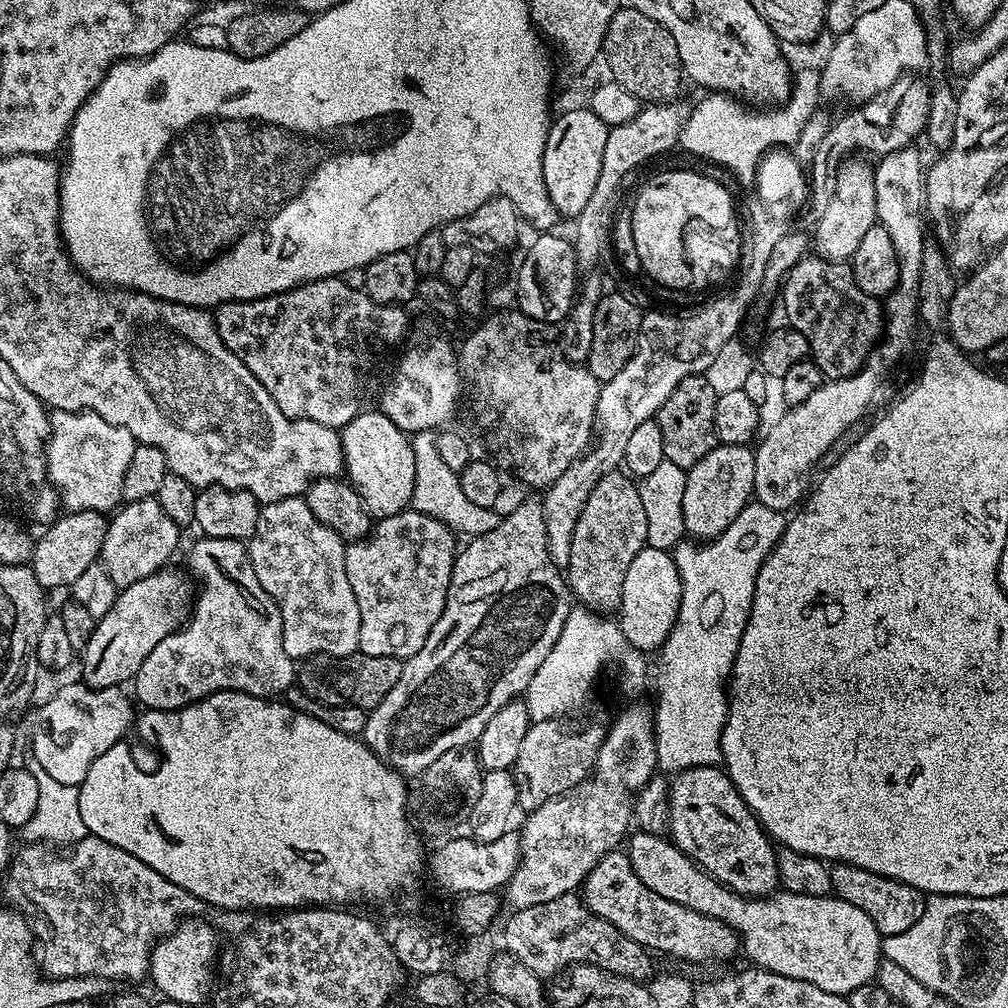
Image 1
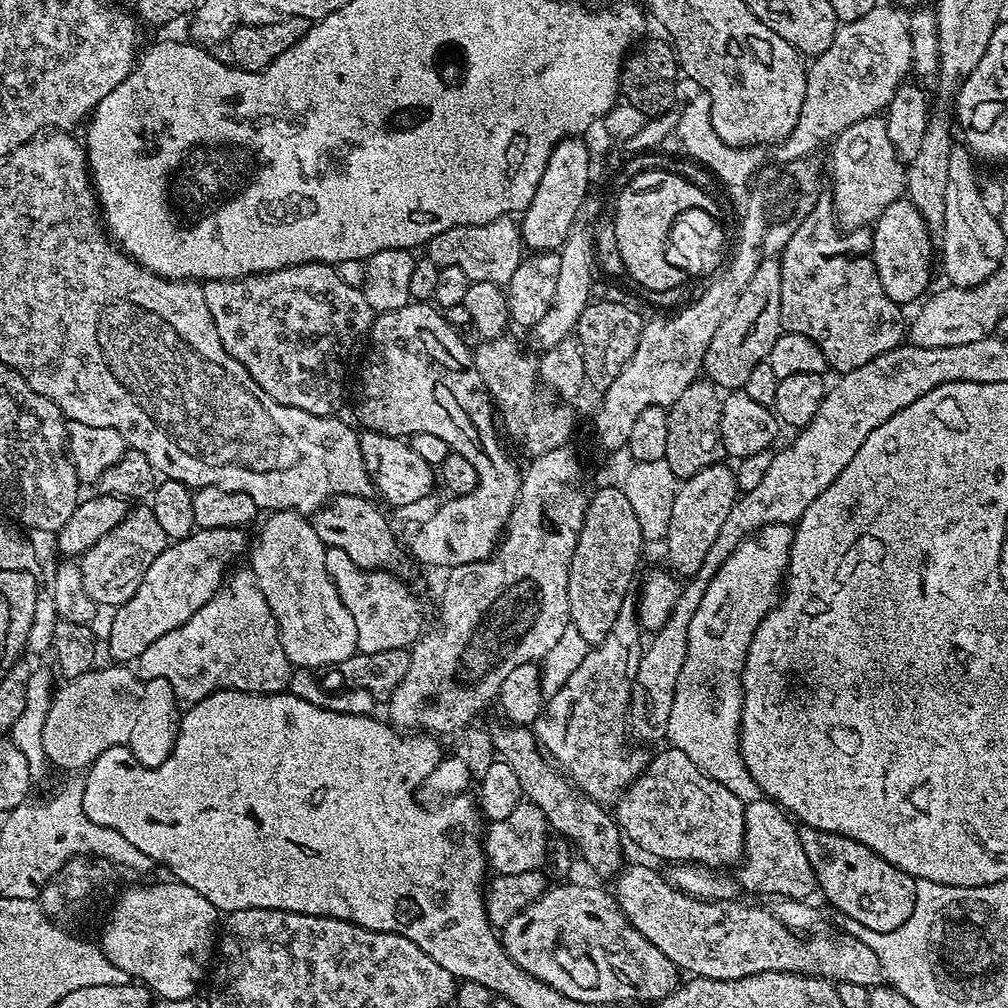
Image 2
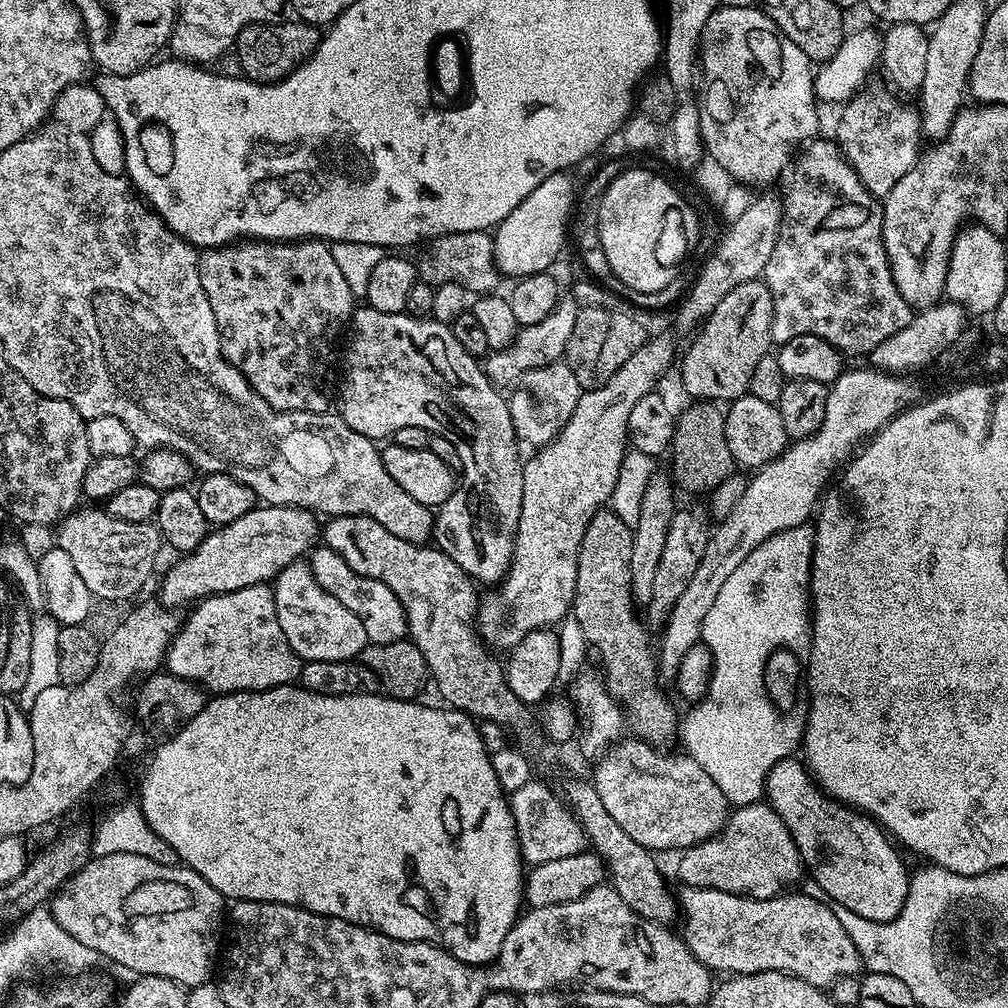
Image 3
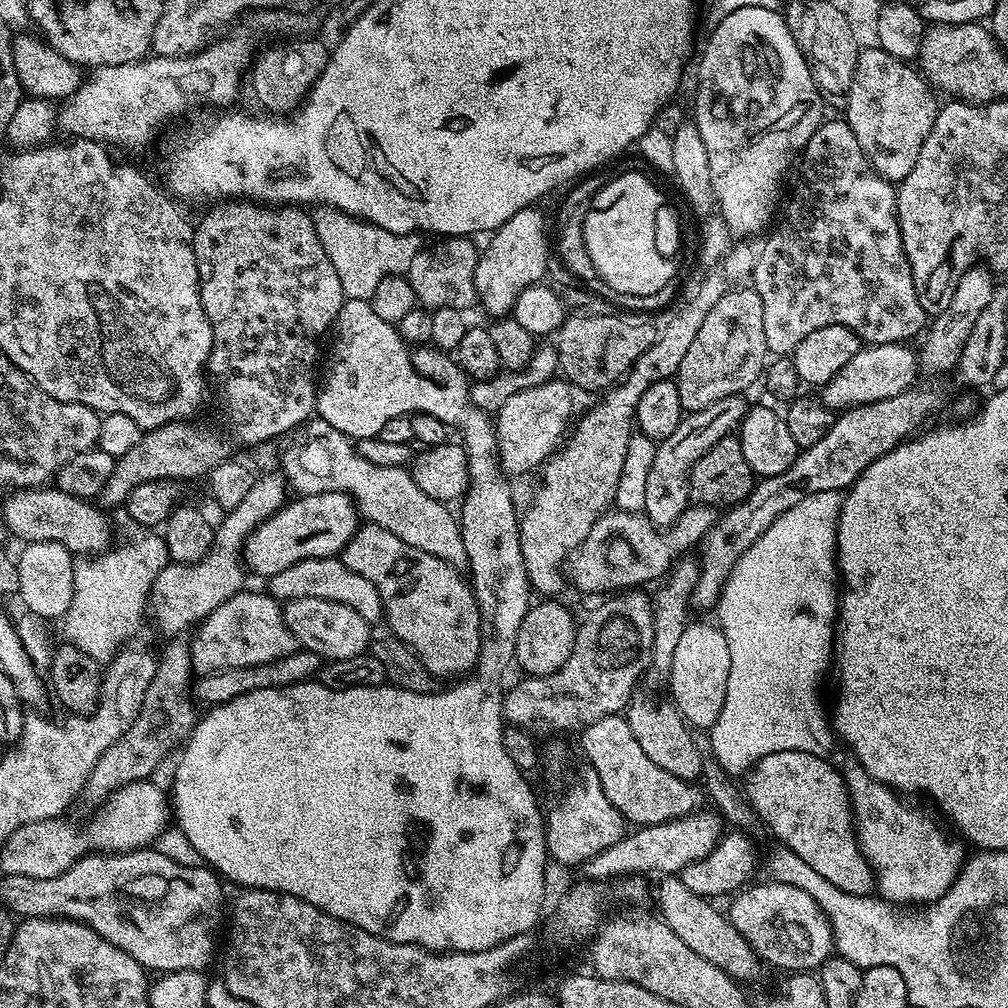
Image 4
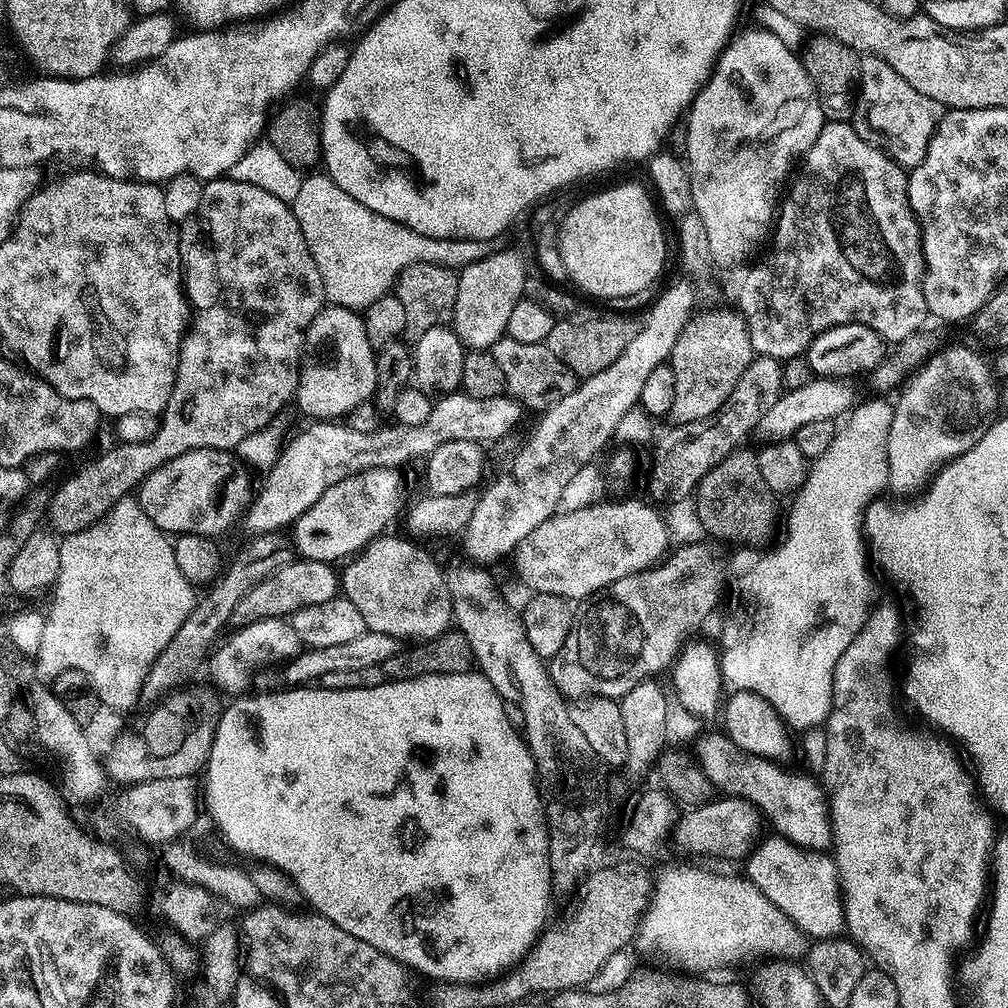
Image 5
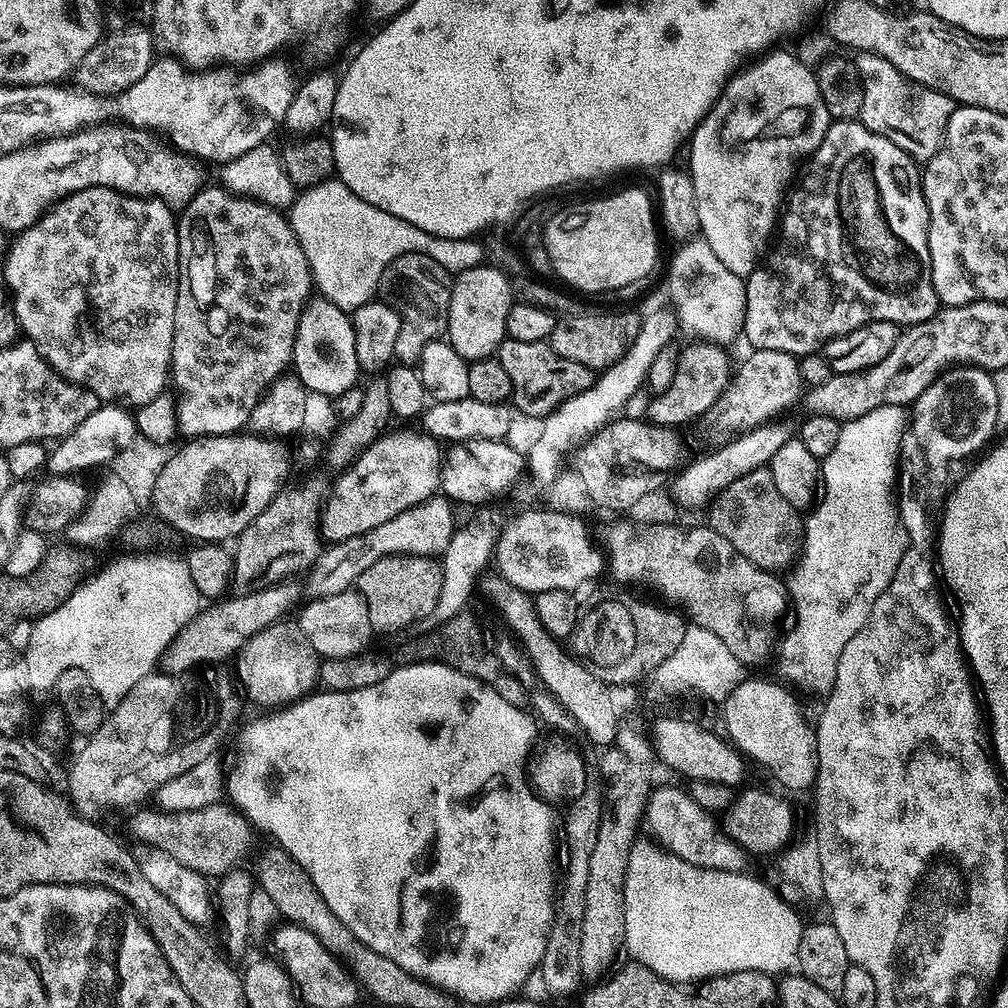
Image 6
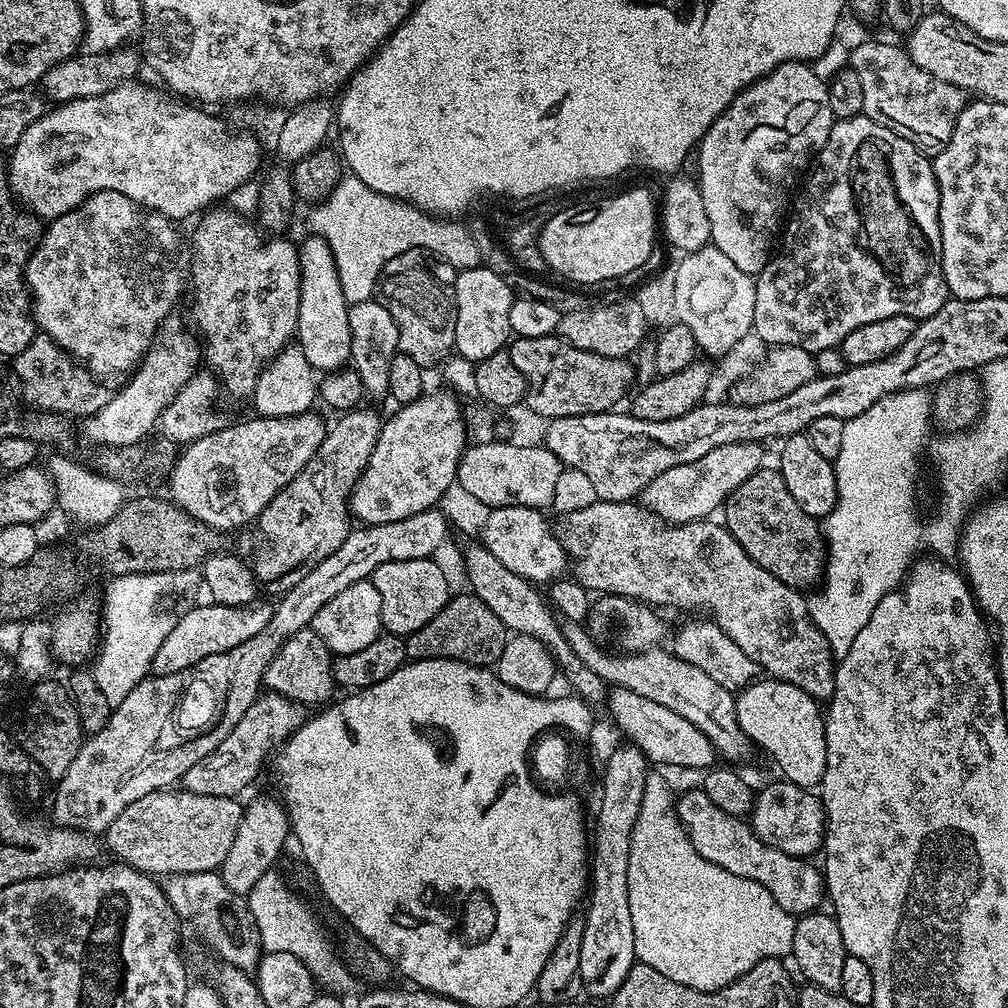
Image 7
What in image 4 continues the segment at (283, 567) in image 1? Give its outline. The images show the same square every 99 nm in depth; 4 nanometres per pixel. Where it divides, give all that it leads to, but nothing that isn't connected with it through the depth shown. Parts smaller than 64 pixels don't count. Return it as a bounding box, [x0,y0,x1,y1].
[283,598,374,661]

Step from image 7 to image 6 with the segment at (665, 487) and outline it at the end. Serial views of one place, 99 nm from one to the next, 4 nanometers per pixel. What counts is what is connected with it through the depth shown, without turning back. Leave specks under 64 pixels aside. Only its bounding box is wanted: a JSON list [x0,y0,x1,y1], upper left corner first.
[675,418,794,507]

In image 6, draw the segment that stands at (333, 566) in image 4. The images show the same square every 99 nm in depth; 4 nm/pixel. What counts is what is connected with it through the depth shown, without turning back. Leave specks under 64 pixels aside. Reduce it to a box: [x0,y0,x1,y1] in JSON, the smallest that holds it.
[159,578,301,676]

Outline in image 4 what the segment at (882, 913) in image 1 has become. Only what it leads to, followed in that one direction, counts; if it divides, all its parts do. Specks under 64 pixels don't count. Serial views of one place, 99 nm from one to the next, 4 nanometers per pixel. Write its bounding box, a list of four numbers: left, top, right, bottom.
[742,750,874,896]

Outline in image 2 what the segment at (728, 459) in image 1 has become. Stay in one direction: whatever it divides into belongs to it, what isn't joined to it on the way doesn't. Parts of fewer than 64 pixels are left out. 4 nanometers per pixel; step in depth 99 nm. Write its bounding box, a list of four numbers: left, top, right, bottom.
[666,462,739,578]

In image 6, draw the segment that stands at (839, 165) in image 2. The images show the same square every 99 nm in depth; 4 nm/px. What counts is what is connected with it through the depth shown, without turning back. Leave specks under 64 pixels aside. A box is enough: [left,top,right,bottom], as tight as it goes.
[855,52,958,162]

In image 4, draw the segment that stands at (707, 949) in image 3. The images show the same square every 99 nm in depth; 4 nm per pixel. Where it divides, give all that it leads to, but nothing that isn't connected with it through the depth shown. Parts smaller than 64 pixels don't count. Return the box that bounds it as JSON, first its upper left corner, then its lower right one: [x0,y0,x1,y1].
[726,882,833,974]

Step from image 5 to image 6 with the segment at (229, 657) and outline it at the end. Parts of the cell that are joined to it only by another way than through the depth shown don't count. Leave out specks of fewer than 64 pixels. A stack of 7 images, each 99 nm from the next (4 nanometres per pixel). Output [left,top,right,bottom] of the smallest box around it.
[234,623,321,710]

